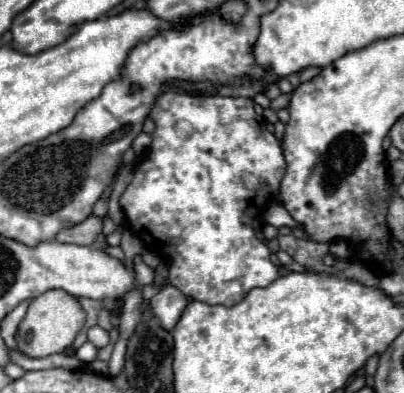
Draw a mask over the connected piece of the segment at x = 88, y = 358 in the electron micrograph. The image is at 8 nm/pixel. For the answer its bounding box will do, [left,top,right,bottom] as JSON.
[75,342,97,364]

